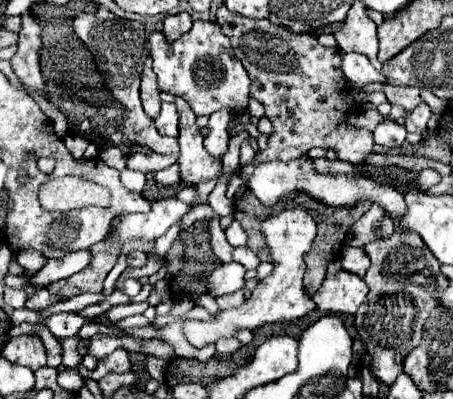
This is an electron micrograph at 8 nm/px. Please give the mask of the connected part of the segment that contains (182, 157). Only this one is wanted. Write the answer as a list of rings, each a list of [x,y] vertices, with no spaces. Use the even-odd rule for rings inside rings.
[[[177,98],[175,100],[177,106],[177,114],[179,114],[179,144],[181,144],[181,152],[179,152],[179,174],[181,174],[181,182],[183,184],[199,184],[205,182],[209,178],[221,176],[221,164],[213,164],[213,160],[209,160],[209,154],[203,148],[203,136],[201,130],[195,124],[195,114],[189,108],[189,104],[185,104],[185,100]]]

